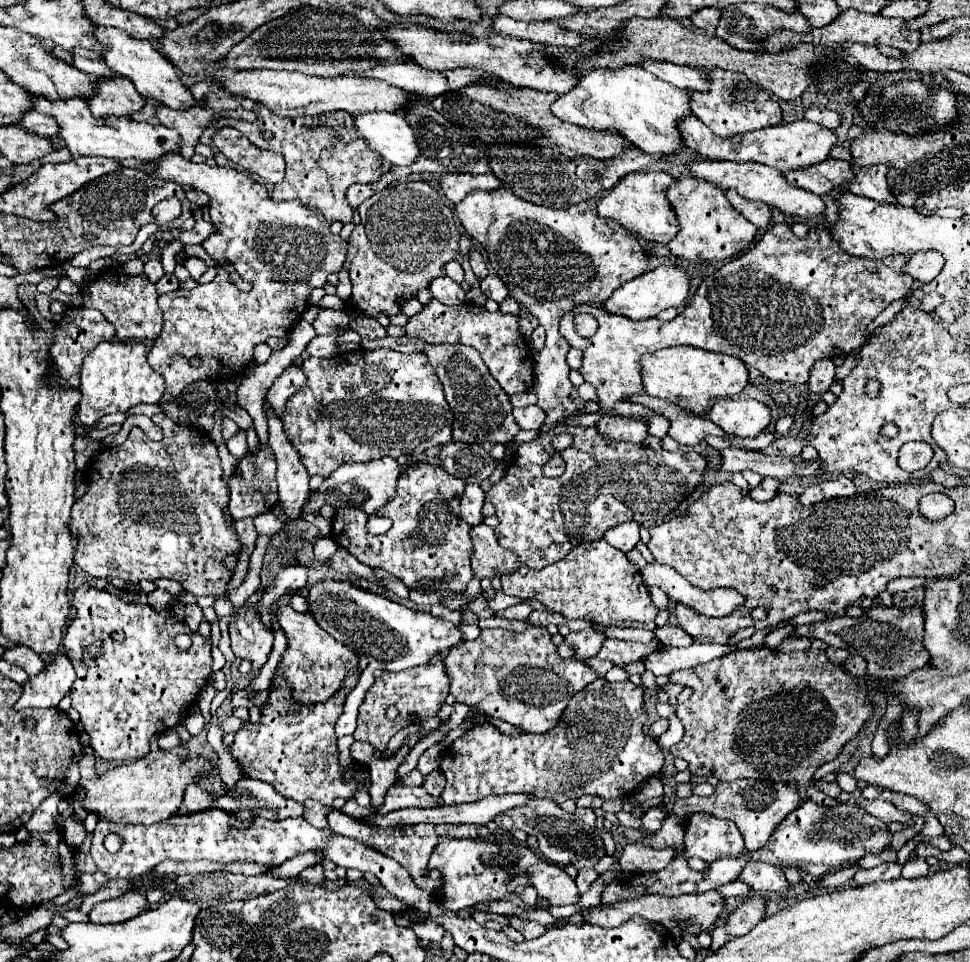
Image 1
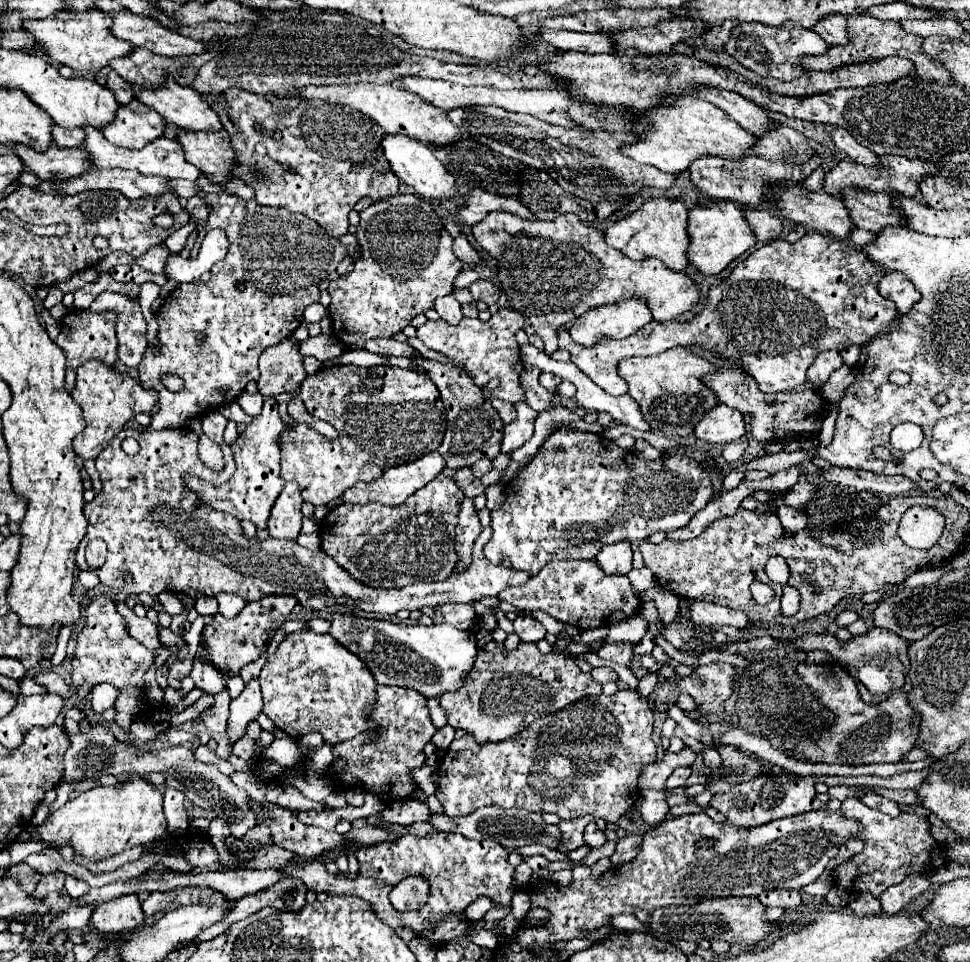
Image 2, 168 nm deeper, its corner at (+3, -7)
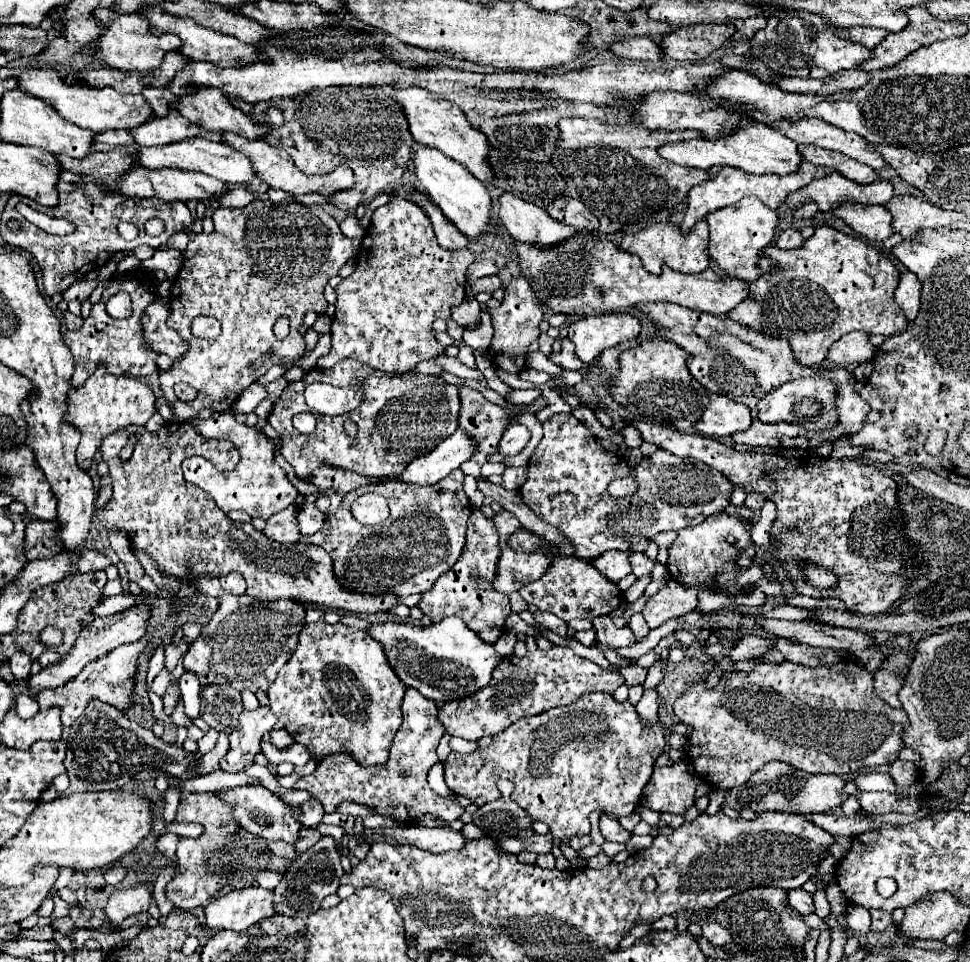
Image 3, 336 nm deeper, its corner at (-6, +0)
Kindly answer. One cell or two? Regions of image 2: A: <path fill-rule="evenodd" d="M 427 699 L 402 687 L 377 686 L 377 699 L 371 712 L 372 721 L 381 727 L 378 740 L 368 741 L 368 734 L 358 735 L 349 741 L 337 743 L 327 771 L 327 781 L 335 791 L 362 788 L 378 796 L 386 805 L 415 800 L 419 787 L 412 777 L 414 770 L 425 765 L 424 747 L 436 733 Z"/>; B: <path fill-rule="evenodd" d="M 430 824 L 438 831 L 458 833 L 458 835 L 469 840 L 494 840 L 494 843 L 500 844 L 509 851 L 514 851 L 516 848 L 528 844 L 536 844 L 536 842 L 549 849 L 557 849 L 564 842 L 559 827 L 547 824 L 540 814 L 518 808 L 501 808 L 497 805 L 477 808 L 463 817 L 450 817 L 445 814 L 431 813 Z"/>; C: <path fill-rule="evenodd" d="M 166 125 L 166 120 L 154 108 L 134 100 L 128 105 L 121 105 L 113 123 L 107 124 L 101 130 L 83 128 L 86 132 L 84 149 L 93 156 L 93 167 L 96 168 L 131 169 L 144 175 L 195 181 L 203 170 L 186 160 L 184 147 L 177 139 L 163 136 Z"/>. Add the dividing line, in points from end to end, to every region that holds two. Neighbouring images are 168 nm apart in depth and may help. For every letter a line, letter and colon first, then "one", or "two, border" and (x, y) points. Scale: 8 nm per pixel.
A: one
B: one
C: two, border (101, 130), (101, 133), (115, 145), (131, 149), (144, 147), (150, 141), (162, 135)

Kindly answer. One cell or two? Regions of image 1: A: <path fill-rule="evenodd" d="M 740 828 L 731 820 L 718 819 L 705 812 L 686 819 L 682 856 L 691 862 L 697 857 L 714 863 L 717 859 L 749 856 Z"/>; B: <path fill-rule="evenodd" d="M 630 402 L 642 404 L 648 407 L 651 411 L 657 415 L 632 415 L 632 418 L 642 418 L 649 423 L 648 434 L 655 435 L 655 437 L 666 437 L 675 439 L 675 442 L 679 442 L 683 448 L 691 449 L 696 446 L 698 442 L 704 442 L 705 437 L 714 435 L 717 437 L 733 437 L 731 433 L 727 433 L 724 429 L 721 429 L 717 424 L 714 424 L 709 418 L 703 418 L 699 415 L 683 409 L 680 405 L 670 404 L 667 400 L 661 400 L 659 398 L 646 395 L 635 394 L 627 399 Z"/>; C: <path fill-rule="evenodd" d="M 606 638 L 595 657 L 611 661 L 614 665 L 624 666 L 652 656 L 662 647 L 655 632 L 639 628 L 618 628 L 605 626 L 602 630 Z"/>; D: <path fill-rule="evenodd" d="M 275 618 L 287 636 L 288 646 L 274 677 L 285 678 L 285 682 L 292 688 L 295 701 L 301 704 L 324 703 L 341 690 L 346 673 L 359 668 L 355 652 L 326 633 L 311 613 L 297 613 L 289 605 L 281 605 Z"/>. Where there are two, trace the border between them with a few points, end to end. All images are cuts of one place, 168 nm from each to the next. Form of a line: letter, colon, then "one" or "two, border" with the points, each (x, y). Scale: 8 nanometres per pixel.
A: one
B: two, border (657, 414), (660, 413), (669, 422), (668, 435)
C: two, border (606, 638), (613, 637), (640, 643), (646, 643), (653, 638), (656, 639)
D: one

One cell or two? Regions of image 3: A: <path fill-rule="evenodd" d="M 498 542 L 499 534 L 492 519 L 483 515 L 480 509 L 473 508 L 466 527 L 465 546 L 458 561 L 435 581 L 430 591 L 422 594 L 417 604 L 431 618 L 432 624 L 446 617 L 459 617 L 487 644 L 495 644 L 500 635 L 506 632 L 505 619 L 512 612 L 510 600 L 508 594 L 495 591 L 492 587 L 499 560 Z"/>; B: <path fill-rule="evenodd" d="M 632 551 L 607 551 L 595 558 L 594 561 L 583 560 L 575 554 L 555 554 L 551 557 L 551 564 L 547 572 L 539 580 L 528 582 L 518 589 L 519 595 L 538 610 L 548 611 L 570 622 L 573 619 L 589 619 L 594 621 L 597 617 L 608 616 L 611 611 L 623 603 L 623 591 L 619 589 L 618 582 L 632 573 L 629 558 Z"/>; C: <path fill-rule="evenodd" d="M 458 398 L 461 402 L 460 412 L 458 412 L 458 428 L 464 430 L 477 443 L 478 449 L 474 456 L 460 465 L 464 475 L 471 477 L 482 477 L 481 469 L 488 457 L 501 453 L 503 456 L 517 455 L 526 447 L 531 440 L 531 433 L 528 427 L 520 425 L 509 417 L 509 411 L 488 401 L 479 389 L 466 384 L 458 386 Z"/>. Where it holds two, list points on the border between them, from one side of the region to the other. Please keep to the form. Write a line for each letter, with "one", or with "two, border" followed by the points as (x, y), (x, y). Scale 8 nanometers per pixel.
A: one
B: two, border (592, 561), (592, 564), (604, 576), (617, 583)
C: two, border (513, 421), (502, 432), (498, 443), (498, 452)

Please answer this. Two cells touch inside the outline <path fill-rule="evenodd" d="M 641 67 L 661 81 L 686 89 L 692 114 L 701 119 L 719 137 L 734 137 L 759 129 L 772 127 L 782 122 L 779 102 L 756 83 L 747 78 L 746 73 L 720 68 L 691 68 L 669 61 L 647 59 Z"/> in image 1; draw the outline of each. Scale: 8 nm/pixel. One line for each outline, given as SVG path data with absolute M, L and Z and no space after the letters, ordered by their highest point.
M654 59L643 61L641 67L653 73L661 81L666 81L679 89L702 92L708 90L708 83L704 80L702 73L696 71L696 68Z
M696 68L708 83L708 90L688 90L692 114L701 119L719 137L734 137L759 129L772 127L782 122L779 102L756 83L747 78L746 73L720 68Z

